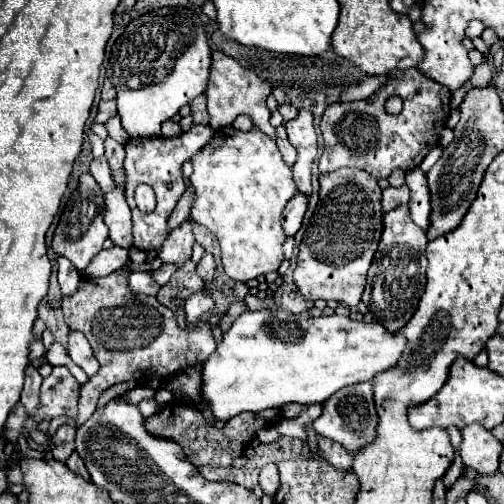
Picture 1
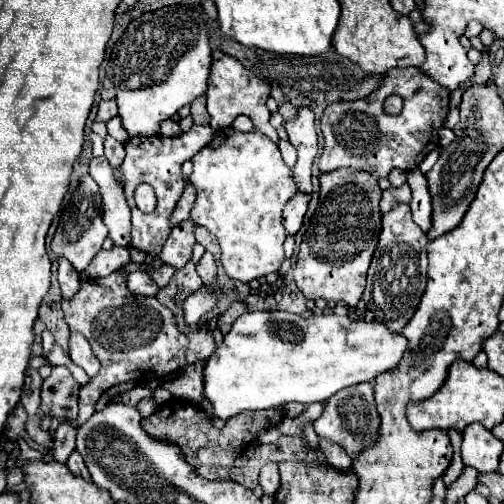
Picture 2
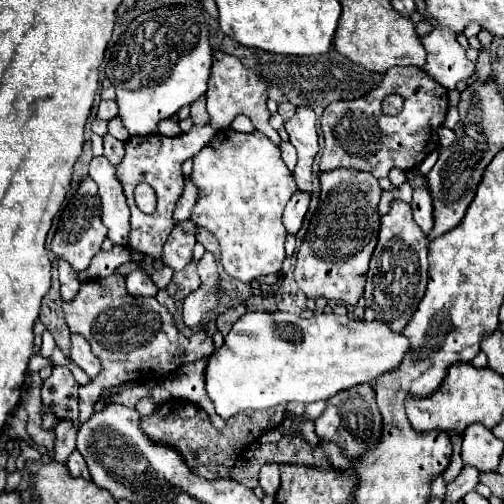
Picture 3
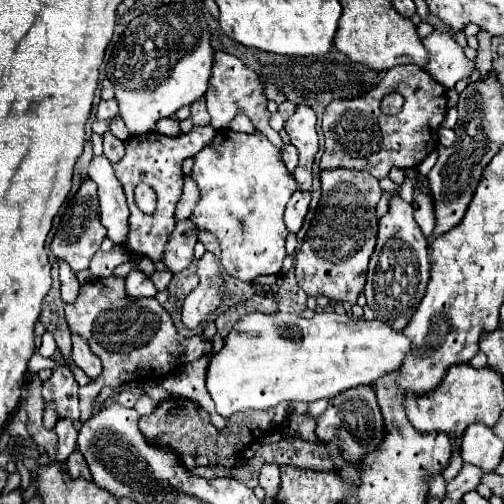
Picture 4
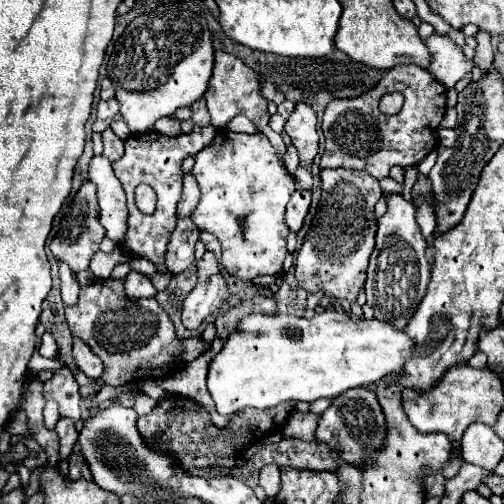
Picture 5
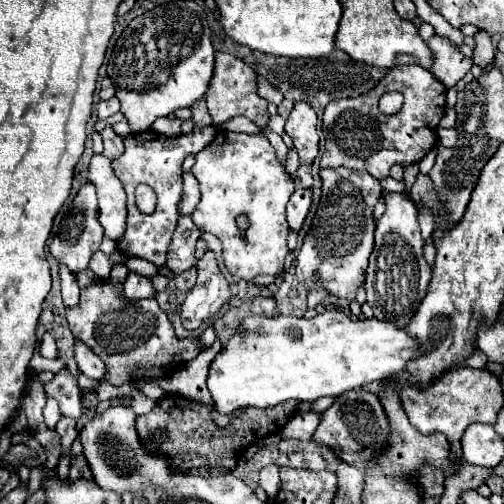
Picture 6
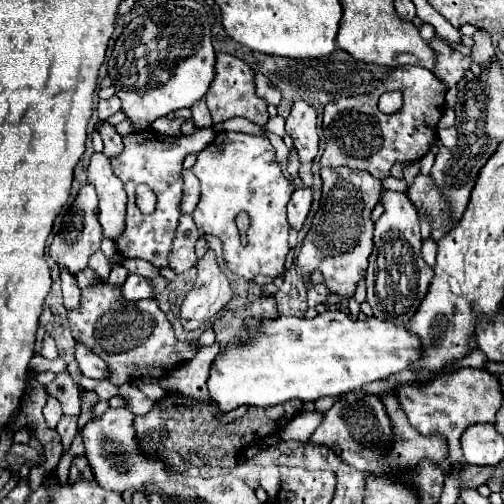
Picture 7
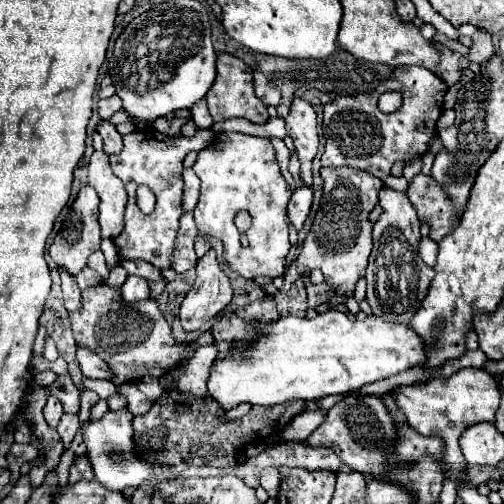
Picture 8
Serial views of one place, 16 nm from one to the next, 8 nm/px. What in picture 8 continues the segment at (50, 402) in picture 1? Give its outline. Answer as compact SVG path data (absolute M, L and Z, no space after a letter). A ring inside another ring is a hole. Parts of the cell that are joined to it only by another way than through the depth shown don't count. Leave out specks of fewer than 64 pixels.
M58 376L56 382L52 382L48 386L48 390L62 402L64 412L74 414L74 412L80 410L80 394L78 394L76 386L72 384L70 376Z

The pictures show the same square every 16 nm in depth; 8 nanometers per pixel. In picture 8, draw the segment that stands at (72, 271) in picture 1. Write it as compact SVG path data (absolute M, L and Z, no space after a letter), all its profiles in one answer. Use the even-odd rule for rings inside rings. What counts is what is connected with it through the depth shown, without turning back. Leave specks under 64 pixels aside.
M66 270L60 272L62 278L62 292L64 292L64 306L68 312L78 312L80 310L80 290L76 286L74 276L70 276Z

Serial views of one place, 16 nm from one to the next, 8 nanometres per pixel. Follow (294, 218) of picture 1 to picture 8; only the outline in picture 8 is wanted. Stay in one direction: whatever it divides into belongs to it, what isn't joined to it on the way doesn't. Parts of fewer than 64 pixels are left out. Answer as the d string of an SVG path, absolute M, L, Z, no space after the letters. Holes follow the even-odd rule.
M300 186L288 202L288 216L290 216L290 222L294 224L296 230L300 230L302 224L306 222L310 208L312 208L312 188Z

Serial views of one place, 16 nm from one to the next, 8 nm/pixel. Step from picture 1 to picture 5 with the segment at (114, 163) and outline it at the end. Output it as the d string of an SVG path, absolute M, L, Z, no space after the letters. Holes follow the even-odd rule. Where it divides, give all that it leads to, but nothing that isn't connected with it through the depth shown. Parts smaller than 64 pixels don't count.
M110 126L102 132L102 140L104 140L104 152L102 154L108 160L116 160L116 156L122 156L124 154L124 142L112 132Z

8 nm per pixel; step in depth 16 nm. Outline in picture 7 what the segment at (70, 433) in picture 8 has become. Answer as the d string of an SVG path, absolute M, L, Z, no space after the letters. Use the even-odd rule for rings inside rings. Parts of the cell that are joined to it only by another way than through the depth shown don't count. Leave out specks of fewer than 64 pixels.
M64 414L62 420L60 420L58 426L56 426L56 432L58 432L60 438L62 438L64 450L68 450L70 444L72 444L72 440L74 440L74 436L76 436L76 432L78 432L78 418Z

